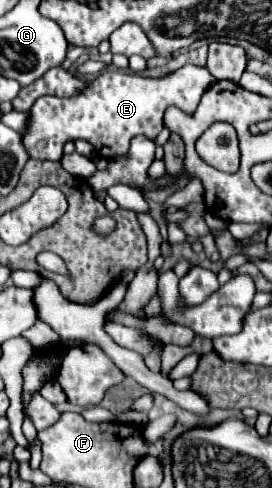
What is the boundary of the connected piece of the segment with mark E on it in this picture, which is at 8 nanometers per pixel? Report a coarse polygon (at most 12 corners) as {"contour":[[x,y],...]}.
{"contour":[[205,67],[161,79],[105,71],[71,99],[39,97],[21,135],[61,161],[85,139],[111,157],[155,139],[169,105],[195,111]]}

